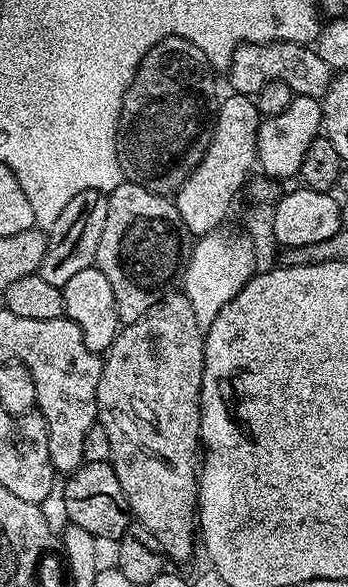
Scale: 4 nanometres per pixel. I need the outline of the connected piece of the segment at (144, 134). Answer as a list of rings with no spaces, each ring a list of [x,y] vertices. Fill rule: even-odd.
[[[161,39],[141,59],[133,83],[119,102],[117,159],[124,178],[130,184],[145,187],[151,193],[174,194],[199,166],[211,142],[220,98],[215,98],[213,66],[189,39]]]

